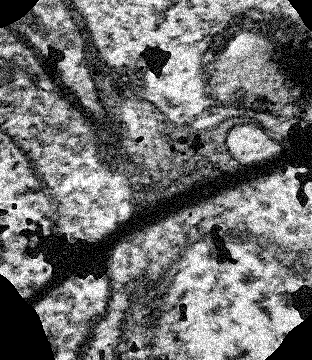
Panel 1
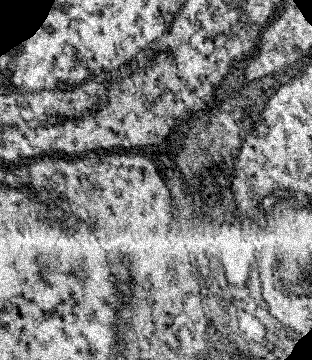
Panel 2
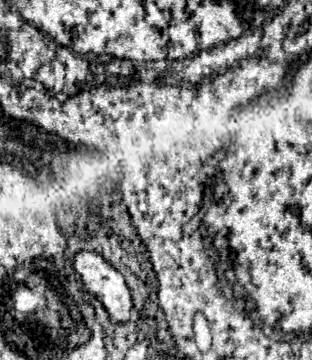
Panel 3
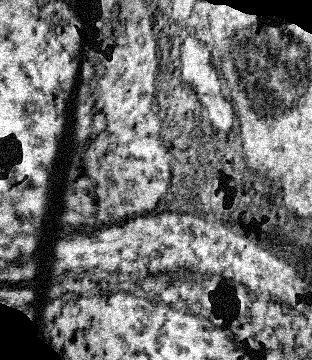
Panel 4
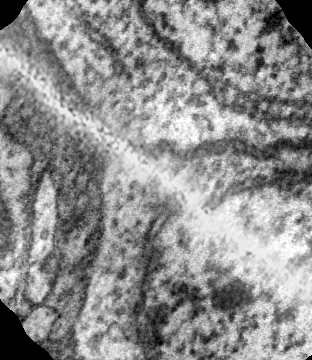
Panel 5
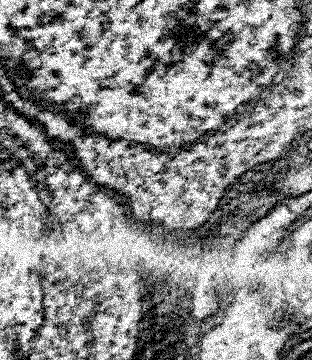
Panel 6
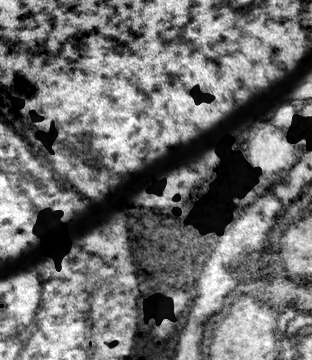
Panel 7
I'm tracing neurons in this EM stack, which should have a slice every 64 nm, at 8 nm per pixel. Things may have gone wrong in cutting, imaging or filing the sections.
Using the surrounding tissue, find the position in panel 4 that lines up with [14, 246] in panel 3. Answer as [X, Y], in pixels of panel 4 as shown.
[280, 138]

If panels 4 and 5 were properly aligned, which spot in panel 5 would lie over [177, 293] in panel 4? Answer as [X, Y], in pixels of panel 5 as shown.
[169, 65]

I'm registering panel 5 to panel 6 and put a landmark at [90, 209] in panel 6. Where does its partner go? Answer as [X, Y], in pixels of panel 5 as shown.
[203, 115]

